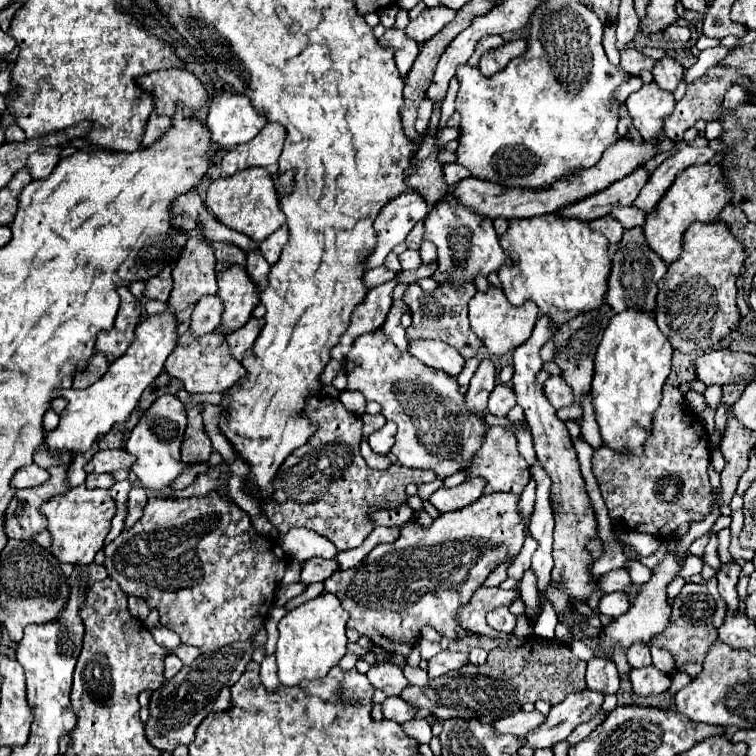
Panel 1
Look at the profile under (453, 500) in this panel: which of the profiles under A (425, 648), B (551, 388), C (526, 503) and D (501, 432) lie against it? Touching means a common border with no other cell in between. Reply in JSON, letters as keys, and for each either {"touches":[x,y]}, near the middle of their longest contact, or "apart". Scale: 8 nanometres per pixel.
{"A":"apart","B":"apart","C":"apart","D":{"touches":[480,478]}}

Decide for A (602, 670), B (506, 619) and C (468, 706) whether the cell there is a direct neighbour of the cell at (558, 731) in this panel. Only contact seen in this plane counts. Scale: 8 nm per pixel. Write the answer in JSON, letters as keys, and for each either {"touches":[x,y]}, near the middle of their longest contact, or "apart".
{"A":{"touches":[599,692]},"B":"apart","C":{"touches":[568,695]}}

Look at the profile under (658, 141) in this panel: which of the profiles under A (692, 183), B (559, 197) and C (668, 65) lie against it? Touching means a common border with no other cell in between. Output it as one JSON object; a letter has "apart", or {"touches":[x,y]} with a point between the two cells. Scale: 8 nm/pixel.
{"A":"apart","B":{"touches":[651,145]},"C":{"touches":[661,88]}}

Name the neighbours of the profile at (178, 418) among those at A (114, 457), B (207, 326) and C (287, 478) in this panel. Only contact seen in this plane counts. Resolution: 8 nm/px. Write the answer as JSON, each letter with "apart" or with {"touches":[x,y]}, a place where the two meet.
{"A":{"touches":[134,456]},"B":"apart","C":"apart"}

